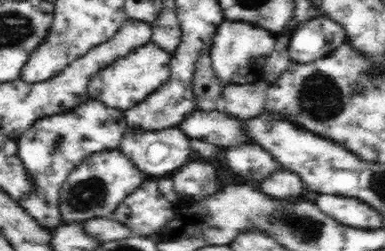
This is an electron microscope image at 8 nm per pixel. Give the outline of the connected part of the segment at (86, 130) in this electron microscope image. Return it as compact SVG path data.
M89 99L65 113L39 118L16 139L20 163L34 185L30 192L16 199L17 203L42 226L49 229L60 226L59 192L67 176L86 157L105 150L117 150L125 129L125 113L97 99Z

